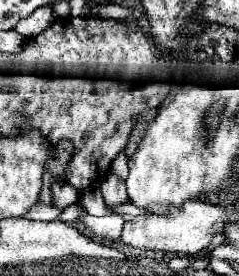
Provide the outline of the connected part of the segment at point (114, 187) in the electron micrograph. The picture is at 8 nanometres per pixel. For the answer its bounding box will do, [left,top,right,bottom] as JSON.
[100,173,129,205]

